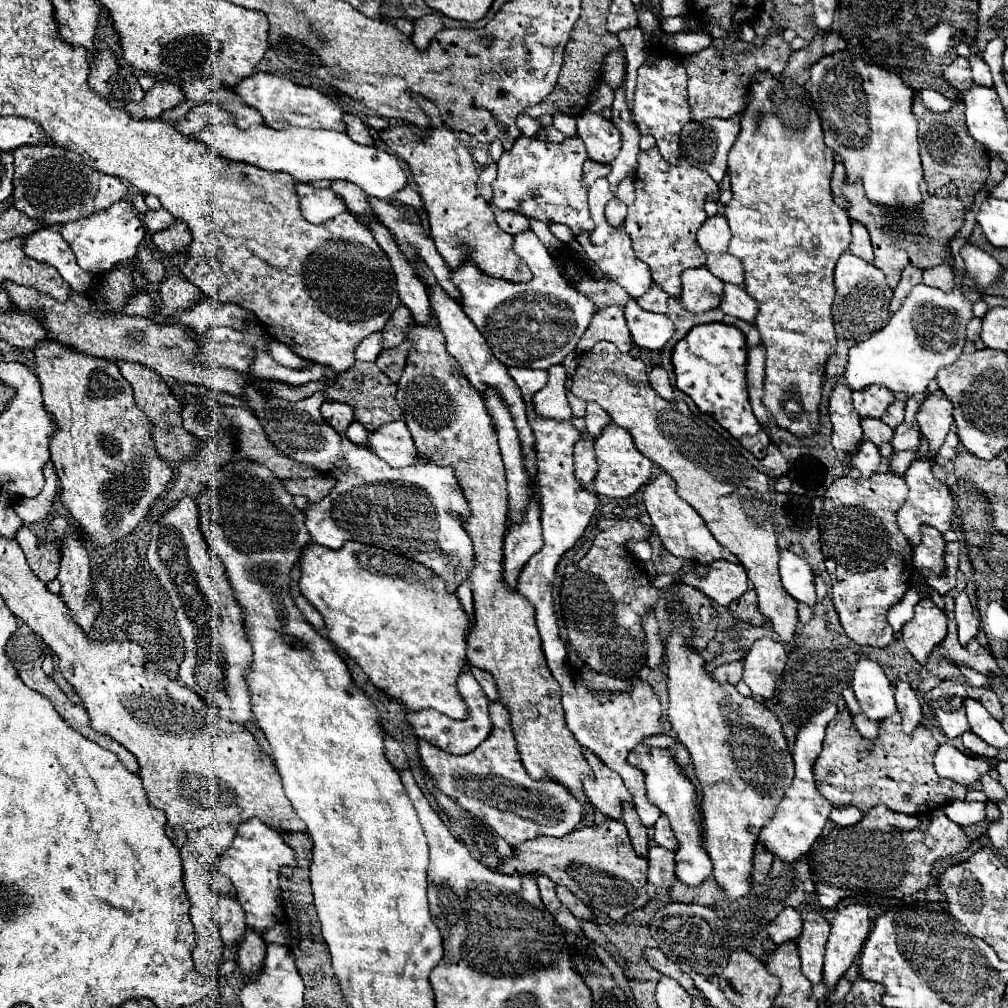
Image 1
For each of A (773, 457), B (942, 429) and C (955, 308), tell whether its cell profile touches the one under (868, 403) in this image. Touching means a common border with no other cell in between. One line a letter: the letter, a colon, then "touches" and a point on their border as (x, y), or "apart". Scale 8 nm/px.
A: apart
B: apart
C: touches (878, 385)

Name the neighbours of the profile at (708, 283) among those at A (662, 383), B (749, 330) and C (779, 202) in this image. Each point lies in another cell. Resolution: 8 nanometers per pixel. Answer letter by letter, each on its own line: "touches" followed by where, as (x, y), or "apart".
A: apart
B: apart
C: apart

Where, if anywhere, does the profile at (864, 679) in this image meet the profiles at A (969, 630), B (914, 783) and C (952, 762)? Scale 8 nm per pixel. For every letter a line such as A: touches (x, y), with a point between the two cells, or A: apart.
A: apart
B: touches (888, 716)
C: apart

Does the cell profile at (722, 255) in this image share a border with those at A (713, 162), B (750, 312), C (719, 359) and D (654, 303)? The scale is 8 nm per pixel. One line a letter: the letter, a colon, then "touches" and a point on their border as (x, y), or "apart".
A: apart
B: touches (734, 284)
C: apart
D: apart

